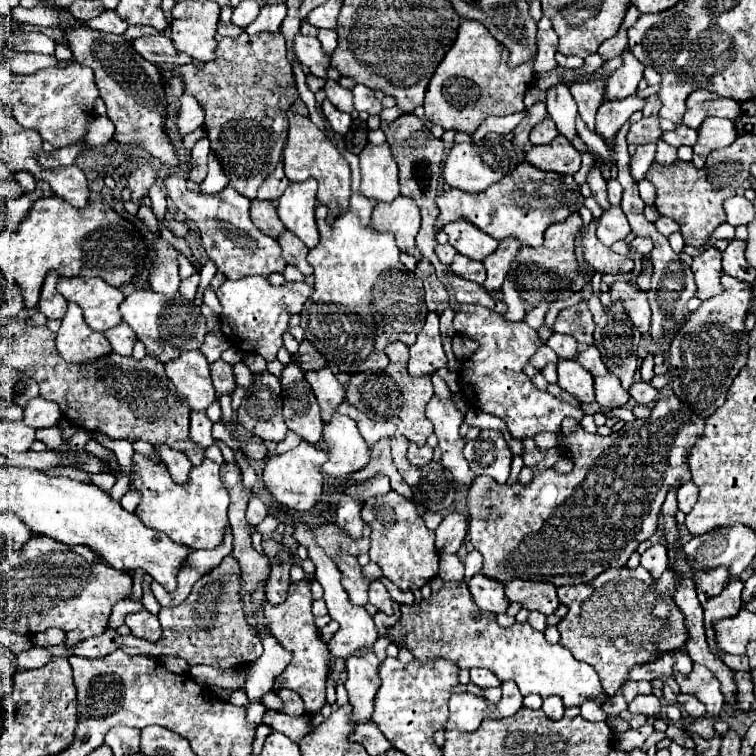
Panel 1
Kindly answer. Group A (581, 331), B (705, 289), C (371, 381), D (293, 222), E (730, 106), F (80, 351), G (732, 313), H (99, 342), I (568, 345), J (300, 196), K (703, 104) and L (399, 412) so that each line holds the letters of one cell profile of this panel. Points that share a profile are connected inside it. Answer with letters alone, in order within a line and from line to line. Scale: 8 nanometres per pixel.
A
B
C L
D J
E K
F H
G
I

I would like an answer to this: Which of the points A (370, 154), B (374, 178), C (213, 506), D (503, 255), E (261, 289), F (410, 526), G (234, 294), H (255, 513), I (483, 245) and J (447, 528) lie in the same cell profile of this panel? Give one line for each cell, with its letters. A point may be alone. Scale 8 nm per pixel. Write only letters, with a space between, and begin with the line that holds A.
A B
C
D
E G
F
H
I
J

